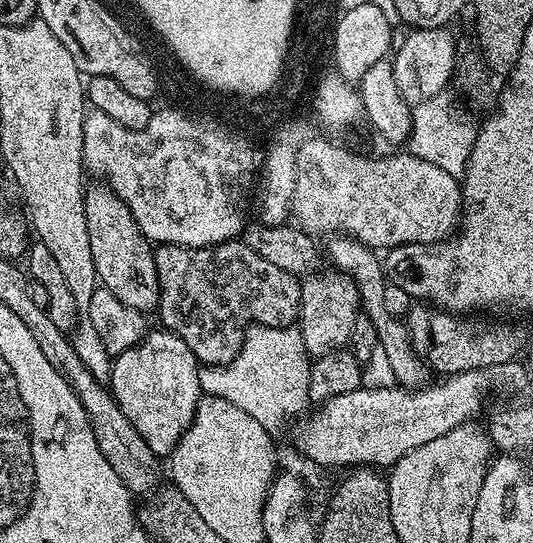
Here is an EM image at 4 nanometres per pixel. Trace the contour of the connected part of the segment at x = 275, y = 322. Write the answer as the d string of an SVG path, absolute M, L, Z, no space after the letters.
M232 239L230 241L222 241L221 244L209 249L190 249L184 245L160 245L155 249L155 266L159 272L159 308L157 313L158 316L163 316L163 321L161 321L162 328L177 334L181 339L185 339L185 343L189 343L189 351L193 351L193 355L199 361L200 366L228 365L241 351L243 334L252 325L291 327L296 324L299 316L299 304L303 295L300 278L289 271L281 271L281 267L269 263L269 259L261 259L261 255L257 255L257 251L253 251L247 246L246 240Z

